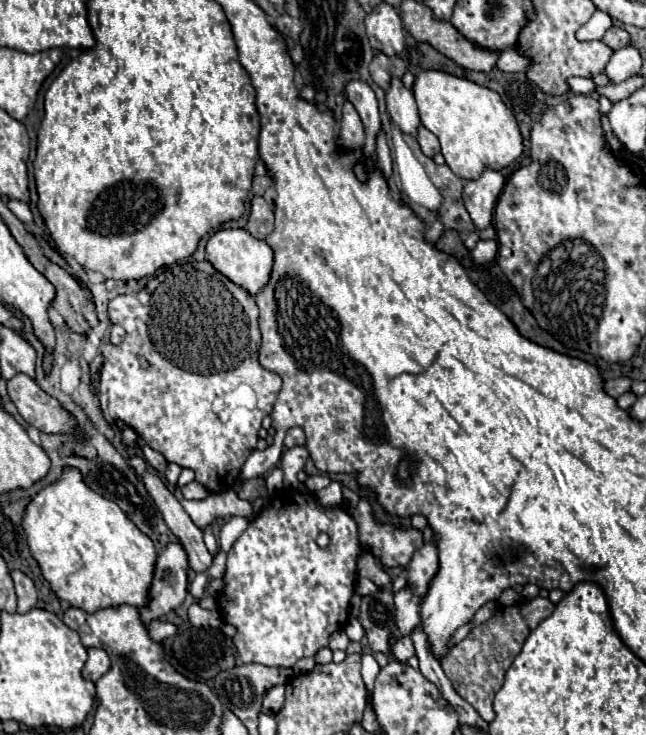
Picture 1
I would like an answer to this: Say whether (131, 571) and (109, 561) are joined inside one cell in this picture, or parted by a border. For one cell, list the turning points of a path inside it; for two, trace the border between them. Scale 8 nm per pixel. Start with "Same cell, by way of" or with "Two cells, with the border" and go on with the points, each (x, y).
Same cell, by way of (124, 572)

